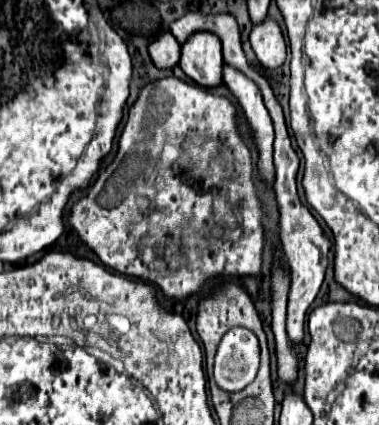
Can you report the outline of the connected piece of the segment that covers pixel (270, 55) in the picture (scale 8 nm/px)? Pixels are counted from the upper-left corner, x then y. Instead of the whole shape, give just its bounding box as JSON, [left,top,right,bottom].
[250,17,286,69]

